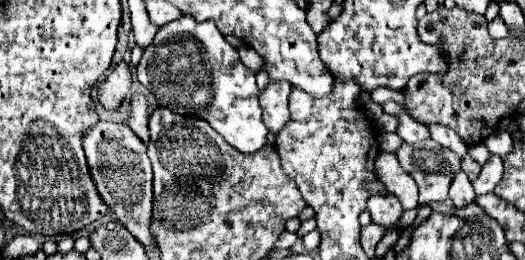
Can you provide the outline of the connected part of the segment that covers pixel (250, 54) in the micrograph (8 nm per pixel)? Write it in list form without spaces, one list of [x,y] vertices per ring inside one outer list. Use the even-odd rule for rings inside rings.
[[[242,43],[240,47],[238,47],[238,53],[240,53],[240,59],[242,59],[242,63],[244,65],[248,65],[252,71],[258,71],[260,67],[264,67],[264,61],[262,61],[262,57],[250,47],[250,45],[246,45],[246,43]]]

